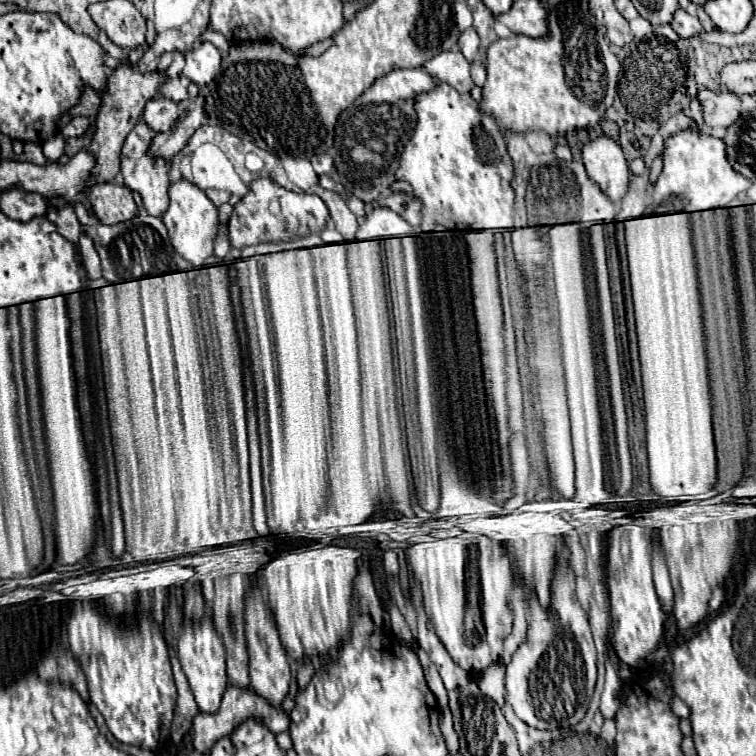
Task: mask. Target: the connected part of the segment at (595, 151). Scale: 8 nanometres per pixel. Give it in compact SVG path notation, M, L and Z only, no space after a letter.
M607 136L589 140L583 146L583 164L591 180L595 180L613 202L625 196L629 168L617 140L611 140Z

